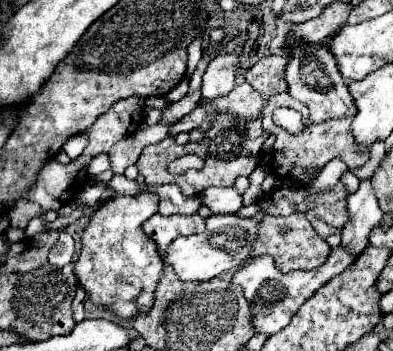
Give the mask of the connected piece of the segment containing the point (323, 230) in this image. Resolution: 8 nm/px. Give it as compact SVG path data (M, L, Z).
M306 211L304 215L306 215L306 219L310 221L310 225L314 227L314 231L316 231L320 237L328 237L328 235L332 235L332 233L338 233L338 231L340 231L340 229L334 229L334 227L330 227L330 225L326 225L324 221L320 221L312 211Z

